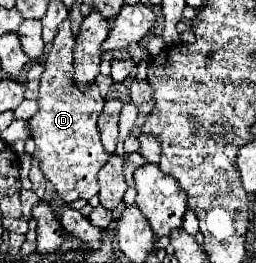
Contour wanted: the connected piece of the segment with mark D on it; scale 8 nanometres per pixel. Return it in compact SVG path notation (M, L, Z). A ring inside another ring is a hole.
M70 20L60 24L58 34L46 56L46 70L40 80L38 102L40 110L30 118L30 134L36 142L34 156L40 160L40 170L46 180L50 180L64 202L74 202L78 198L90 200L98 194L98 170L110 158L100 144L100 132L96 128L96 118L102 112L104 98L98 86L92 84L86 92L80 92L74 84L74 34L70 30Z

